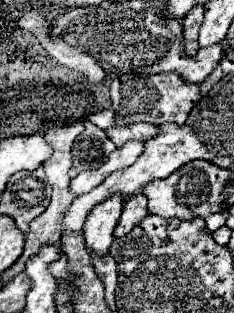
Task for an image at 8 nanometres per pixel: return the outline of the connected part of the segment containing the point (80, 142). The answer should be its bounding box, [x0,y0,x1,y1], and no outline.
[71,121,117,177]

